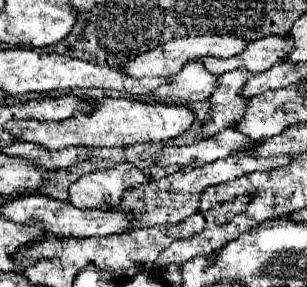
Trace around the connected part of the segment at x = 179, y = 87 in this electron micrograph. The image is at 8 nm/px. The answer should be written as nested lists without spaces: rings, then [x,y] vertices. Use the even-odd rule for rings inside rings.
[[[196,60],[188,62],[178,74],[172,76],[170,84],[160,86],[152,92],[152,96],[156,100],[162,98],[164,102],[190,104],[206,100],[208,94],[212,94],[212,90],[216,90],[216,76],[210,74],[200,60]]]

